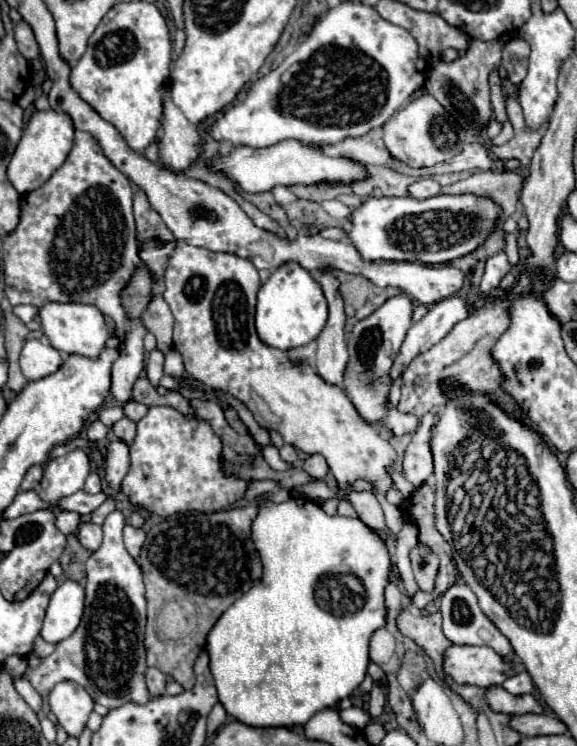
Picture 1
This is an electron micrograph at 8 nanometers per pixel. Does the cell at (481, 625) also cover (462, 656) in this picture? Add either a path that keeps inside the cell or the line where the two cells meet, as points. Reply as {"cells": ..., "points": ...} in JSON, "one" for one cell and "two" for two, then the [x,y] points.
{"cells":"two","points":[[453,644],[461,646],[488,646],[500,653],[508,661],[516,659]]}

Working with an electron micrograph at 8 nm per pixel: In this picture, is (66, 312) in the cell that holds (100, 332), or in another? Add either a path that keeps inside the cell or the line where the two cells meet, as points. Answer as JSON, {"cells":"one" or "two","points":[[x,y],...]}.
{"cells":"one","points":[[90,336]]}

